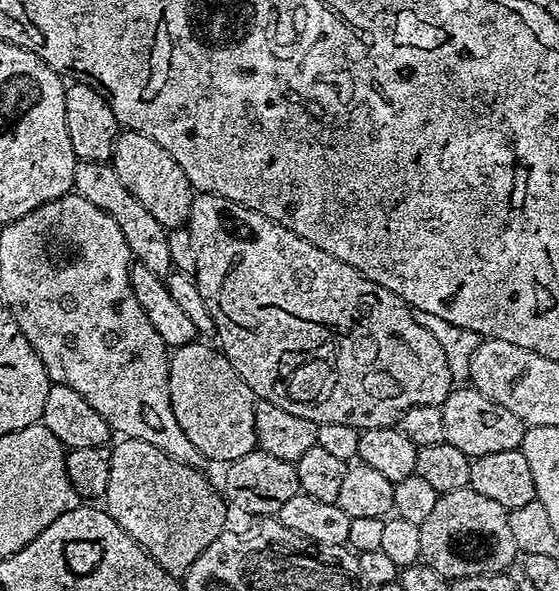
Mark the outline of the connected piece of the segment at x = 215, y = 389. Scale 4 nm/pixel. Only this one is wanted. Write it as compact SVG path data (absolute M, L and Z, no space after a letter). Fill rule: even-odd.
M193 342L169 353L172 414L176 414L180 430L188 434L192 446L196 446L207 461L235 460L255 451L258 443L254 433L256 397L248 382L236 374L229 358L217 347L209 348L206 344L209 343Z

